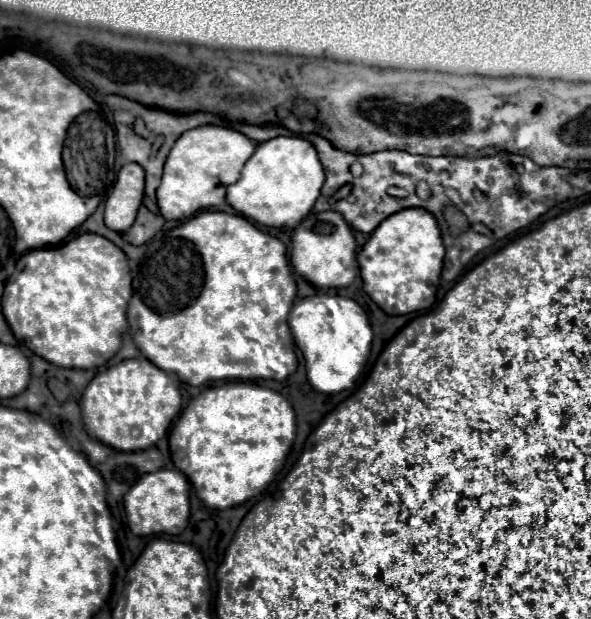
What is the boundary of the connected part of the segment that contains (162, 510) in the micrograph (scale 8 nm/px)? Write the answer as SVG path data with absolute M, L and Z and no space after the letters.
M158 469L140 477L136 485L124 495L124 509L128 517L128 527L134 535L146 537L156 533L166 535L180 535L186 529L188 515L190 515L190 501L188 501L188 479L178 469Z

